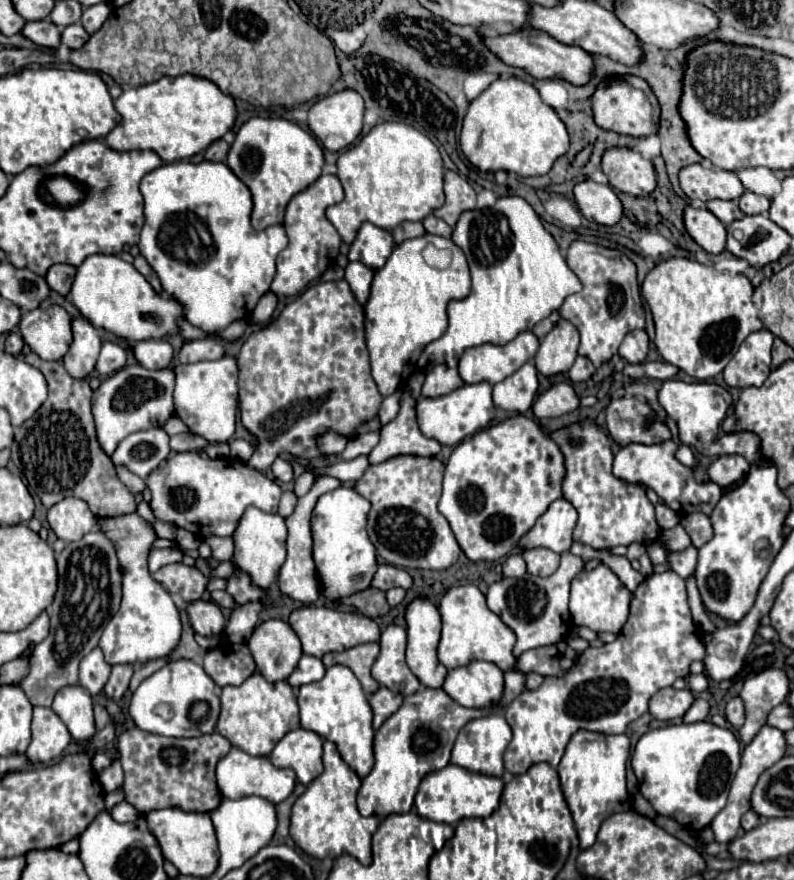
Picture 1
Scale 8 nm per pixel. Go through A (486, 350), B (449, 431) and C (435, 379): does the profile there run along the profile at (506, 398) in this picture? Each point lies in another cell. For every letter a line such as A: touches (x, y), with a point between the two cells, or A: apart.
A: touches (513, 372)
B: touches (492, 398)
C: apart

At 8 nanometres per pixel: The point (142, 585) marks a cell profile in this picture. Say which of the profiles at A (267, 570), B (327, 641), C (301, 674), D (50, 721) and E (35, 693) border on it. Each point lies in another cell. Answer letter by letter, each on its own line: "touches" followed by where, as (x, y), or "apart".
A: apart
B: apart
C: apart
D: apart
E: touches (121, 581)

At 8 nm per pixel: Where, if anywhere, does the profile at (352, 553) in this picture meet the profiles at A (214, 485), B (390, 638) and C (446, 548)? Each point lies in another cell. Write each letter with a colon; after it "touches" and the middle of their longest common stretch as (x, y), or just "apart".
A: apart
B: apart
C: touches (366, 521)

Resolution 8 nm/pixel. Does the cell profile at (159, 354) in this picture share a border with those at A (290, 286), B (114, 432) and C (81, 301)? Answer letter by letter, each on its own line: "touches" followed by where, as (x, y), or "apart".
A: apart
B: touches (151, 369)
C: touches (147, 340)

